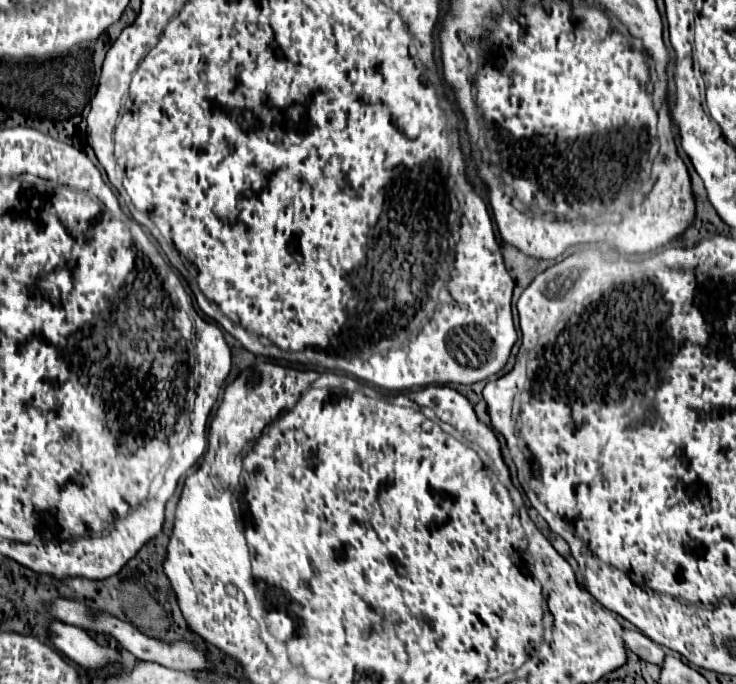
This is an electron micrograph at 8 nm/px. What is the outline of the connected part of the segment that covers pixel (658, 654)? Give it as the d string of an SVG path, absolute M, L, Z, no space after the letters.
M624 630L622 632L622 638L624 638L624 644L628 650L632 650L634 654L638 654L642 660L646 662L652 662L652 664L660 664L664 660L664 650L652 642L650 638L646 638L642 632L638 630Z

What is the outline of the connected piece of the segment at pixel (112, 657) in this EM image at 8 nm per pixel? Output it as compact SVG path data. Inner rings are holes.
M60 620L50 622L50 642L72 662L86 668L102 668L106 664L118 664L120 652L96 644L86 630L64 624Z

